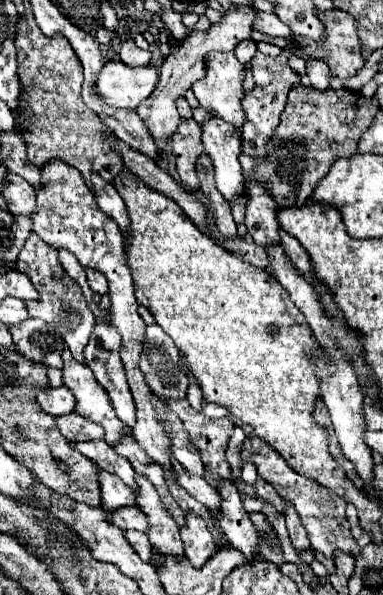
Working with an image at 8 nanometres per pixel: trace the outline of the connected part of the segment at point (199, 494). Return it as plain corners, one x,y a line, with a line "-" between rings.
173,462
173,466
175,466
175,474
179,476
179,484
181,484
195,500
199,500
203,506
207,506
209,510
217,512
217,510
219,510
219,494
217,494
217,490
215,490
211,484
207,484
205,478
195,478
195,476
191,476
191,474
187,474
187,472
181,472
181,470
179,470
179,462

